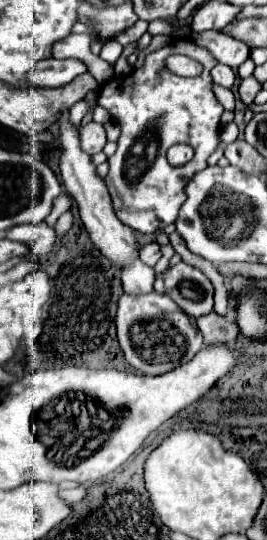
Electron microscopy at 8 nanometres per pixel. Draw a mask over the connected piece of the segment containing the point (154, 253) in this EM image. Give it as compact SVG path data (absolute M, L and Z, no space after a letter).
M151 242L151 244L145 244L141 248L141 262L147 264L147 266L155 266L157 260L161 258L161 248L157 242Z

